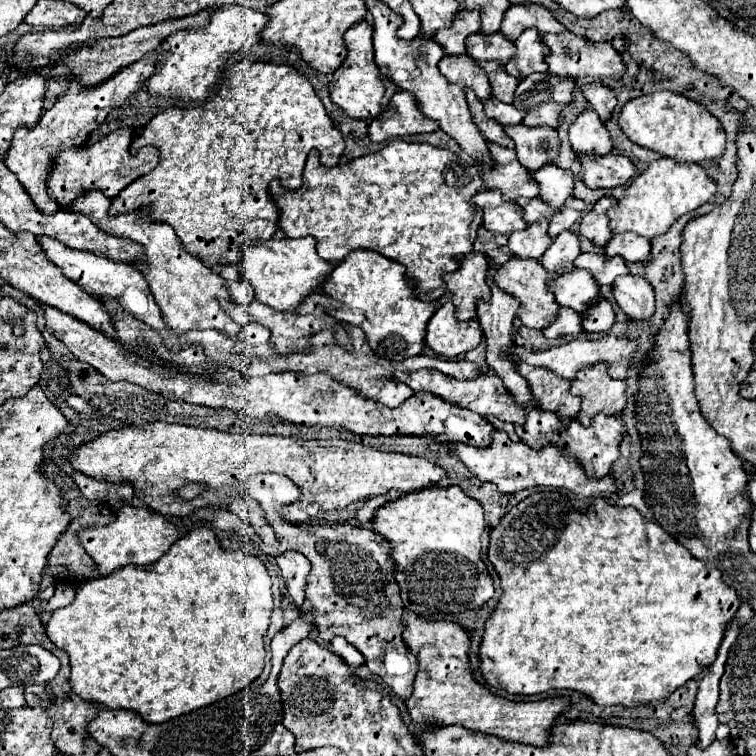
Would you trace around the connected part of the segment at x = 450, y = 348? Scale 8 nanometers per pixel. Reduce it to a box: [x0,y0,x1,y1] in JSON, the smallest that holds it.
[425,304,483,358]

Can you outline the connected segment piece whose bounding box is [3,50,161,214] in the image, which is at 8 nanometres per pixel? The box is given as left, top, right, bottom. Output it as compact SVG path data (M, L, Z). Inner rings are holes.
M155 50L155 52L151 52L151 56L145 56L143 60L139 60L139 64L131 64L131 68L123 68L123 72L119 72L119 76L113 76L111 80L107 80L95 88L83 88L83 86L79 86L77 80L71 80L67 94L61 96L53 104L51 110L43 112L39 124L33 130L21 128L15 132L11 150L7 152L3 162L23 184L25 192L31 196L37 210L41 210L43 214L55 214L55 210L59 210L59 206L55 202L51 202L49 192L47 192L47 174L49 174L49 166L51 166L53 158L65 148L83 146L87 142L87 138L95 130L99 130L99 126L103 124L107 114L113 108L117 108L119 104L123 104L123 100L127 96L135 94L145 80L149 80L151 72L155 72L155 64L159 58L161 58L159 50Z

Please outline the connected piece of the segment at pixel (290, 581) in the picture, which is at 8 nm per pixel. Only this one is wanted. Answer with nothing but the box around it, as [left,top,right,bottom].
[277,552,311,604]

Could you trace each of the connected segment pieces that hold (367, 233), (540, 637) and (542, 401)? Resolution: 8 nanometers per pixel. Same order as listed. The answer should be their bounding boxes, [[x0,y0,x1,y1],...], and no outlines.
[[269,140,483,302],[479,492,741,708],[517,364,579,428]]

